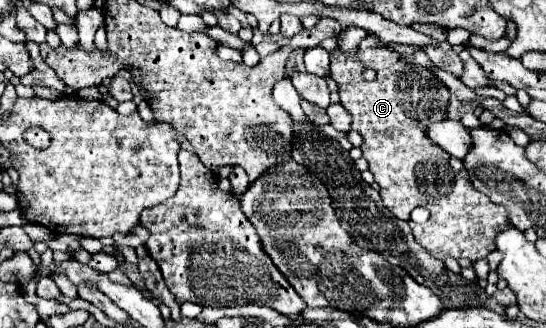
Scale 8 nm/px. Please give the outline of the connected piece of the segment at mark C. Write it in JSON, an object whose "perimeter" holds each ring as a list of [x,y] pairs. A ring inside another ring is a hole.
{"perimeter":[[[365,37],[357,47],[355,57],[349,57],[341,51],[331,55],[331,77],[339,87],[341,105],[353,117],[351,127],[363,137],[361,151],[369,161],[369,171],[381,187],[383,205],[395,217],[407,221],[413,229],[415,239],[419,239],[419,243],[437,259],[443,261],[447,255],[455,259],[467,257],[471,261],[487,257],[495,249],[495,231],[499,231],[503,223],[509,223],[509,215],[501,205],[495,205],[485,193],[473,187],[461,159],[449,155],[427,137],[427,123],[447,119],[449,105],[449,91],[447,87],[443,87],[443,83],[439,83],[435,73],[427,71],[427,67],[415,67],[415,63],[407,63],[405,55],[391,51],[375,37]],[[367,69],[375,71],[375,79],[369,81],[363,77]],[[415,207],[425,207],[431,213],[425,223],[411,221],[411,211]]]}

